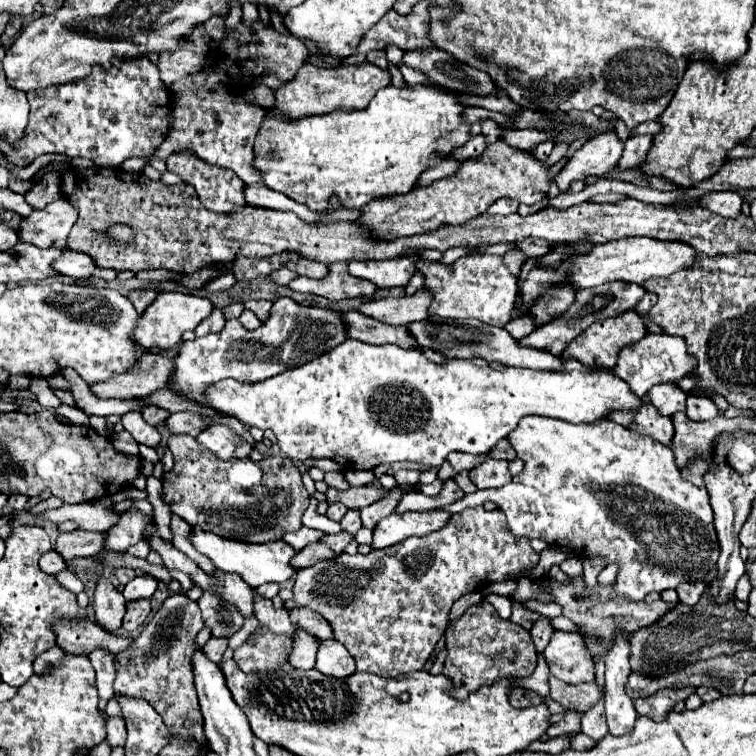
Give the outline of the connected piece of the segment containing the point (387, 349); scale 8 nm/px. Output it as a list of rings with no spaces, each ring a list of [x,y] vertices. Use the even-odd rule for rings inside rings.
[[[347,339],[343,341],[343,345],[337,345],[335,349],[331,349],[331,353],[323,353],[323,357],[317,357],[315,361],[301,365],[299,369],[287,369],[287,373],[279,373],[279,377],[271,377],[267,381],[261,383],[239,383],[239,381],[221,381],[219,385],[213,385],[211,389],[207,389],[207,401],[209,405],[225,415],[237,417],[239,421],[243,421],[249,427],[257,427],[261,431],[269,429],[277,435],[277,445],[279,449],[289,457],[289,459],[331,459],[335,463],[339,463],[343,469],[375,469],[381,463],[395,463],[395,461],[417,461],[423,463],[427,467],[441,467],[441,463],[447,459],[447,455],[451,451],[463,451],[463,453],[471,453],[471,455],[481,455],[487,453],[499,439],[507,437],[519,423],[521,417],[525,415],[543,415],[543,417],[555,417],[555,419],[563,419],[569,423],[595,423],[601,419],[607,419],[611,413],[615,411],[631,411],[637,413],[643,407],[643,401],[631,391],[631,387],[611,375],[611,371],[533,371],[533,369],[515,369],[515,367],[505,367],[503,371],[495,371],[491,367],[477,367],[471,361],[451,361],[447,359],[445,365],[435,365],[431,363],[421,349],[403,349],[399,345],[365,345],[361,341],[355,339]]]

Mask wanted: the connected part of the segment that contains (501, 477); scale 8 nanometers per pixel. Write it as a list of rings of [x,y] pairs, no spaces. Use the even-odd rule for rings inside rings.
[[[487,459],[469,471],[469,479],[477,485],[477,489],[499,489],[511,481],[511,473],[507,467],[507,461]]]

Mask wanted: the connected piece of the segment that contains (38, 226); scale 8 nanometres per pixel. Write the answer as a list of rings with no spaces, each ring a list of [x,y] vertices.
[[[59,197],[43,211],[33,211],[27,219],[23,219],[23,225],[17,235],[21,241],[31,243],[35,247],[65,249],[67,235],[75,221],[77,209],[65,197]]]

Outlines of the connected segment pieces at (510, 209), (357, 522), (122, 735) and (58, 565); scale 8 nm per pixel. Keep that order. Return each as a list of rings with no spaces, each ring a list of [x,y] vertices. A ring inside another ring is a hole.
[[[503,197],[495,205],[491,205],[486,212],[490,215],[501,214],[507,216],[517,211],[517,205],[519,205],[519,201],[511,201],[509,197]]]
[[[351,509],[345,513],[345,517],[341,519],[341,527],[349,533],[357,533],[361,529],[361,517],[359,517],[359,511],[357,509]]]
[[[109,717],[107,719],[107,741],[109,745],[125,745],[127,731],[125,731],[125,721],[121,717]]]
[[[54,550],[44,554],[38,564],[47,574],[55,574],[66,568],[64,559]]]

